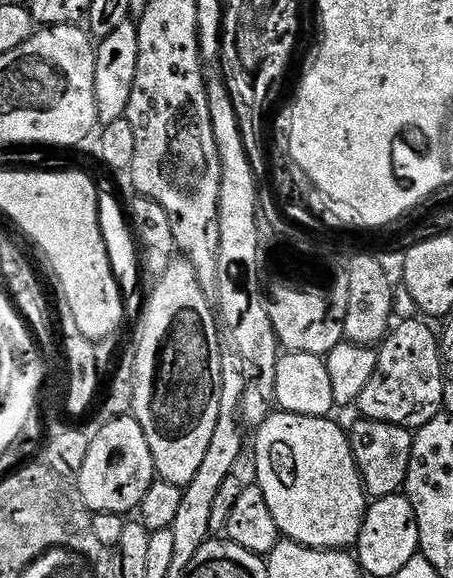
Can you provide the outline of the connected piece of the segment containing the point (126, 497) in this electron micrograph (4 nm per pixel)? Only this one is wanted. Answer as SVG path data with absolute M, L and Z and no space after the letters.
M114 422L114 426L99 425L98 435L89 439L90 446L84 460L82 480L76 485L80 501L87 510L94 514L129 514L141 507L146 493L156 481L156 471L152 460L152 448L148 444L147 427L139 422Z

